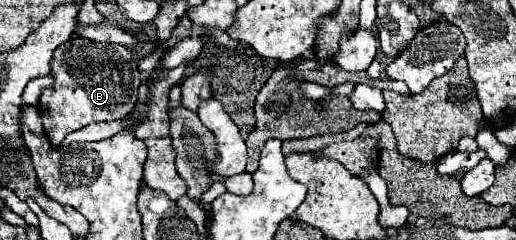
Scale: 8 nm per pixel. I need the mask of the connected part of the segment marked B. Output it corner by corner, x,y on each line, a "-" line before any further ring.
72,37
54,51
52,77
54,85
44,89
40,95
38,113
42,117
48,141
54,147
58,147
72,131
92,123
124,119
132,113
138,101
138,87
142,83
134,55
128,47
96,43
82,37

